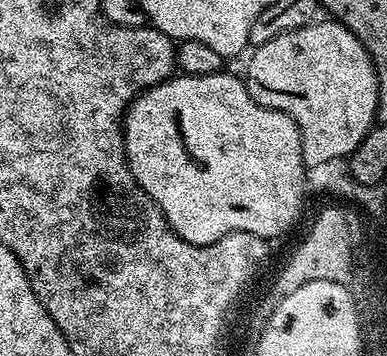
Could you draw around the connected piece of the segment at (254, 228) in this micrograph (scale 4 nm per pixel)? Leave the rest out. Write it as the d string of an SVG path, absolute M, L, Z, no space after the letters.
M222 71L211 75L191 75L190 77L174 75L167 81L160 81L158 85L153 85L134 99L133 104L125 112L123 128L125 154L127 163L131 167L131 175L135 175L139 187L143 187L143 191L147 191L147 195L151 195L151 199L159 207L159 211L163 211L167 223L187 243L210 245L223 239L228 233L250 233L256 237L265 238L279 237L289 229L288 225L296 219L297 212L301 209L301 200L304 199L305 193L307 194L307 166L301 150L299 127L286 113L280 113L255 103L255 99L249 93L249 88L245 86L244 80L238 74L236 77L233 73Z

